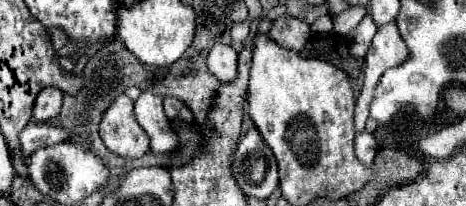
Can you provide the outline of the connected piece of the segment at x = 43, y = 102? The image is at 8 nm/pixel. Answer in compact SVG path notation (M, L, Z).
M45 88L45 90L41 90L37 100L35 100L33 120L35 122L45 122L45 120L51 120L51 118L59 116L59 112L61 112L61 100L63 100L63 92L59 92L57 88Z

